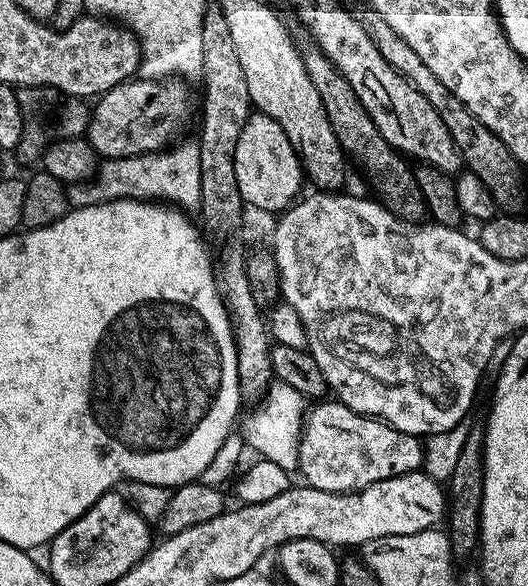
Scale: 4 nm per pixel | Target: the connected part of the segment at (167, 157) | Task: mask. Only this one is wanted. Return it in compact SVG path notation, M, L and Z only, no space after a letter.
M195 140L183 141L167 151L105 160L91 180L83 186L83 204L96 205L99 201L117 201L130 197L133 201L171 203L185 211L199 210L202 195L200 147Z

